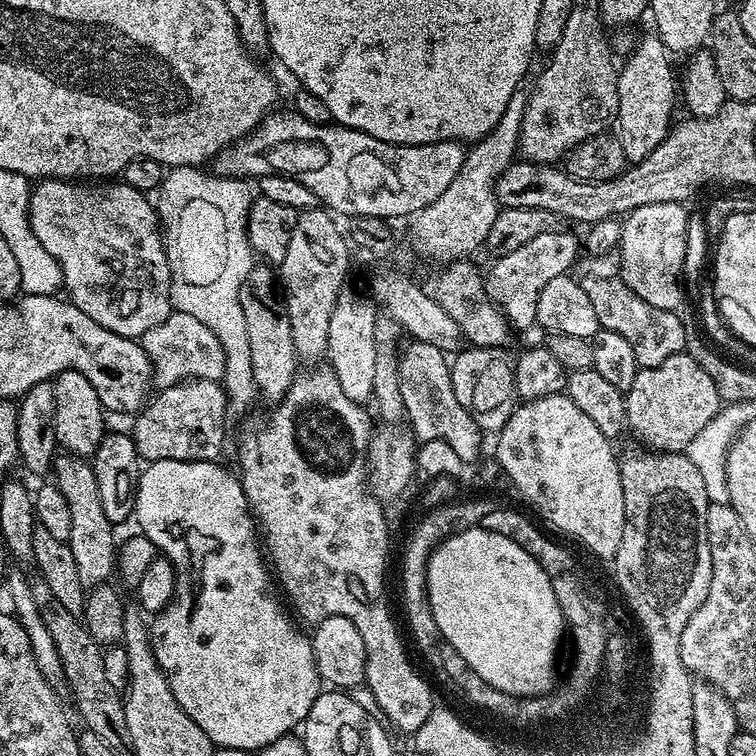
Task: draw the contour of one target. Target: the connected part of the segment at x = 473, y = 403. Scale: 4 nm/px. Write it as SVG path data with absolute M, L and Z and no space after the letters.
M465 347L451 357L452 385L458 402L471 414L481 433L498 434L506 426L510 414L518 407L514 386L514 360L503 348Z

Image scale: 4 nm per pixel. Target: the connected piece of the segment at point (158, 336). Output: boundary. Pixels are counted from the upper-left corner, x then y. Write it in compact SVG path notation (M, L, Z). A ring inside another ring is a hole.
M174 310L158 326L153 326L151 330L146 330L146 334L139 337L139 341L150 358L152 374L155 383L160 388L169 388L175 384L182 383L183 380L223 381L224 379L226 358L222 350L222 342L214 336L214 330L210 330L210 326L202 326L202 322L198 322L198 318L190 318L190 314L182 314Z

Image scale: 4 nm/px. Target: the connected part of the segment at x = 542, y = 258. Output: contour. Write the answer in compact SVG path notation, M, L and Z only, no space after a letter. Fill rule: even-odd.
M553 230L530 238L526 246L497 255L484 276L484 289L513 329L533 327L538 314L538 294L551 280L565 275L577 263L582 244L572 232Z

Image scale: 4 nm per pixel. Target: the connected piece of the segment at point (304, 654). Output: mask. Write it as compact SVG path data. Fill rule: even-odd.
M210 460L151 461L140 474L140 484L136 488L134 520L135 523L140 523L139 531L146 538L150 538L150 542L154 542L157 550L163 553L176 569L175 594L167 607L153 617L150 635L156 661L164 671L164 677L170 682L174 698L178 698L178 706L182 706L182 710L186 710L186 714L190 714L190 718L194 718L194 722L202 726L202 730L212 739L216 748L237 748L252 754L303 725L304 719L310 714L310 706L314 706L314 702L321 694L322 681L314 662L311 639L307 635L303 636L292 625L293 617L291 615L288 617L280 609L280 604L272 592L270 584L272 576L266 567L266 560L258 543L258 528L249 509L244 488L240 484L240 477L235 471L227 472L222 465L223 463Z

